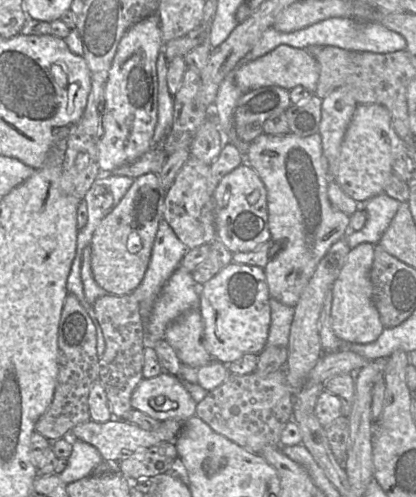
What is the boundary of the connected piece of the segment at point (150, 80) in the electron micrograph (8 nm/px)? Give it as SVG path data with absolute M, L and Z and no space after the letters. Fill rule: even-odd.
M157 13L134 24L121 38L105 83L98 165L104 172L137 160L153 147L158 118L157 59L164 43Z

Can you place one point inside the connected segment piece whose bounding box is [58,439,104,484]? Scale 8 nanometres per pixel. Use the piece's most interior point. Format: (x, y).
(85, 458)

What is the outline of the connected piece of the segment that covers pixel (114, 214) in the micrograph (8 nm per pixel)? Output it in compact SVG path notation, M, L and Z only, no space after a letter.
M149 172L137 177L120 202L95 229L90 243L92 274L97 284L108 293L129 294L142 282L163 218L166 192L161 186L159 173Z

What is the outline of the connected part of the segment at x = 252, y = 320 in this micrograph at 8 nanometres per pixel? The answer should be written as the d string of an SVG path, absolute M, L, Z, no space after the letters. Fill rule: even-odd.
M230 263L201 286L199 310L205 324L205 347L211 357L229 365L245 354L259 354L265 347L271 322L269 289L264 269L258 266Z

